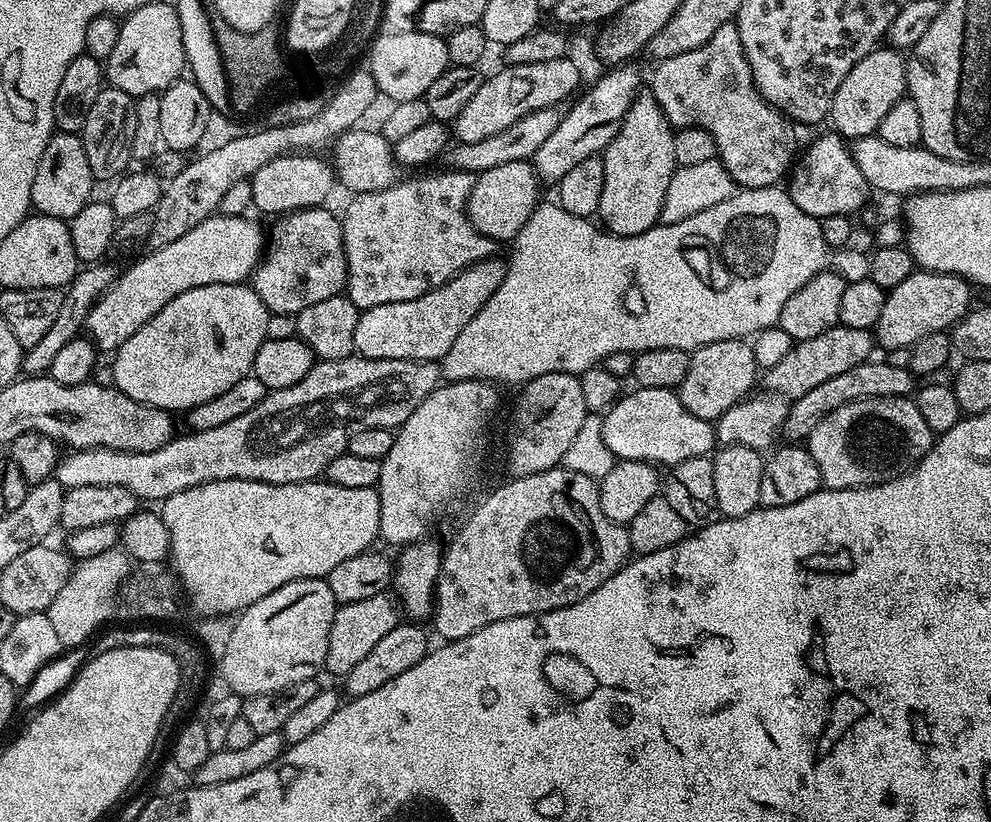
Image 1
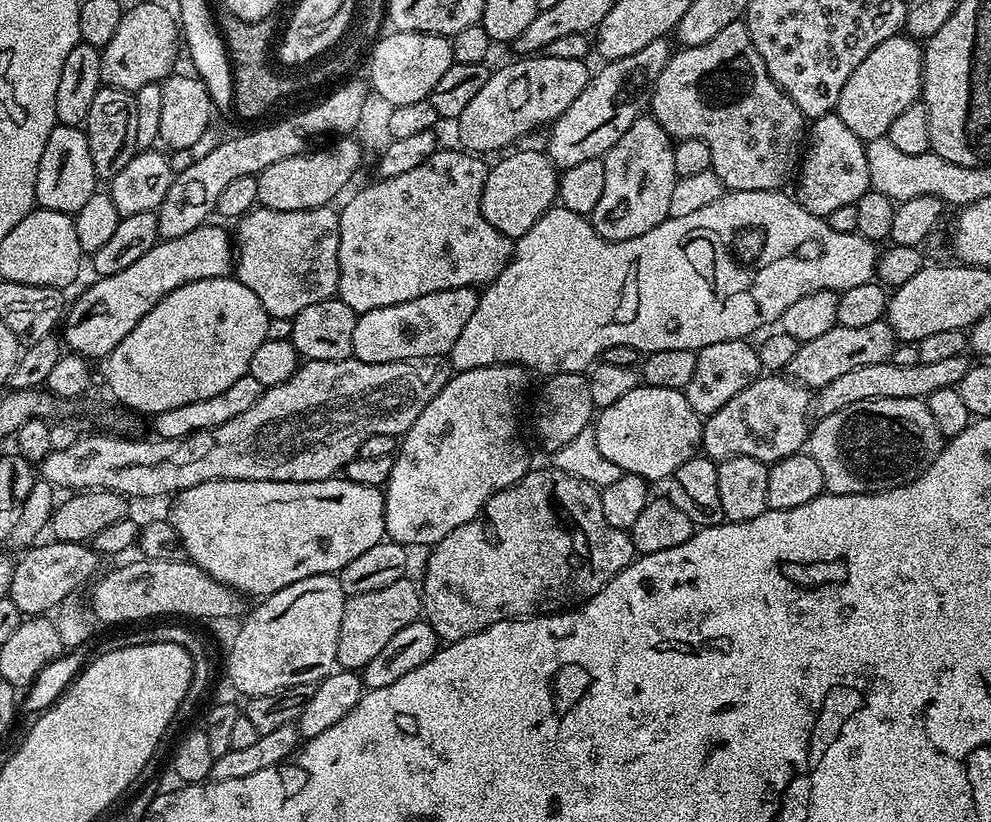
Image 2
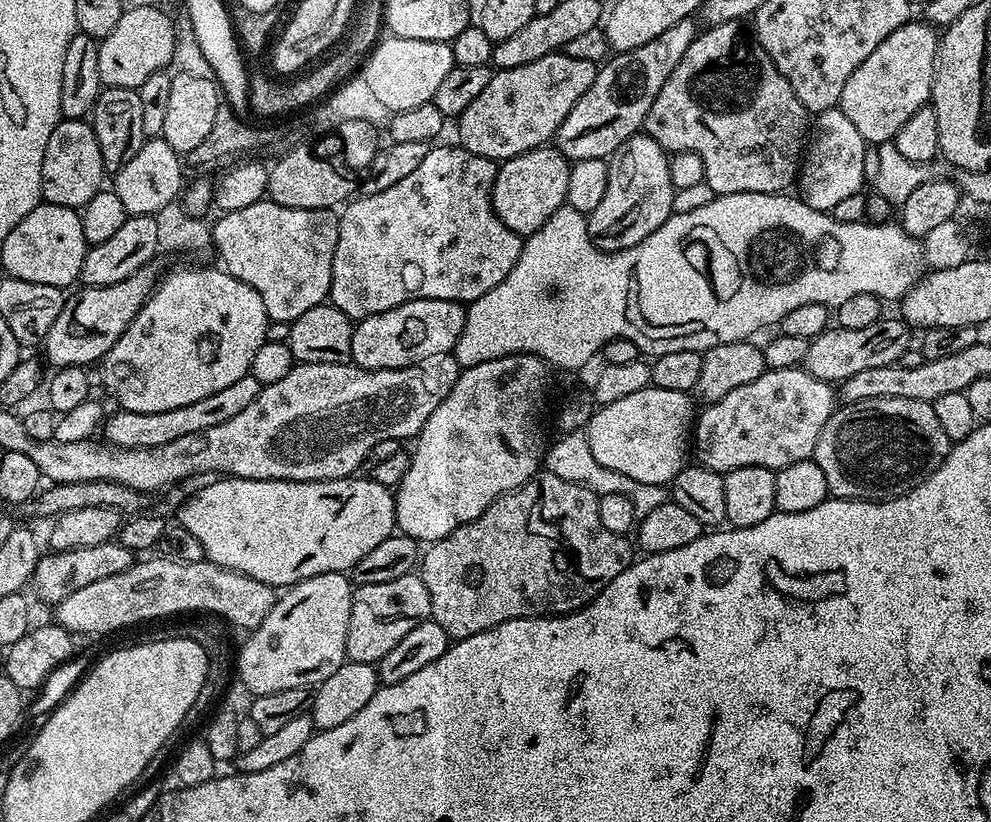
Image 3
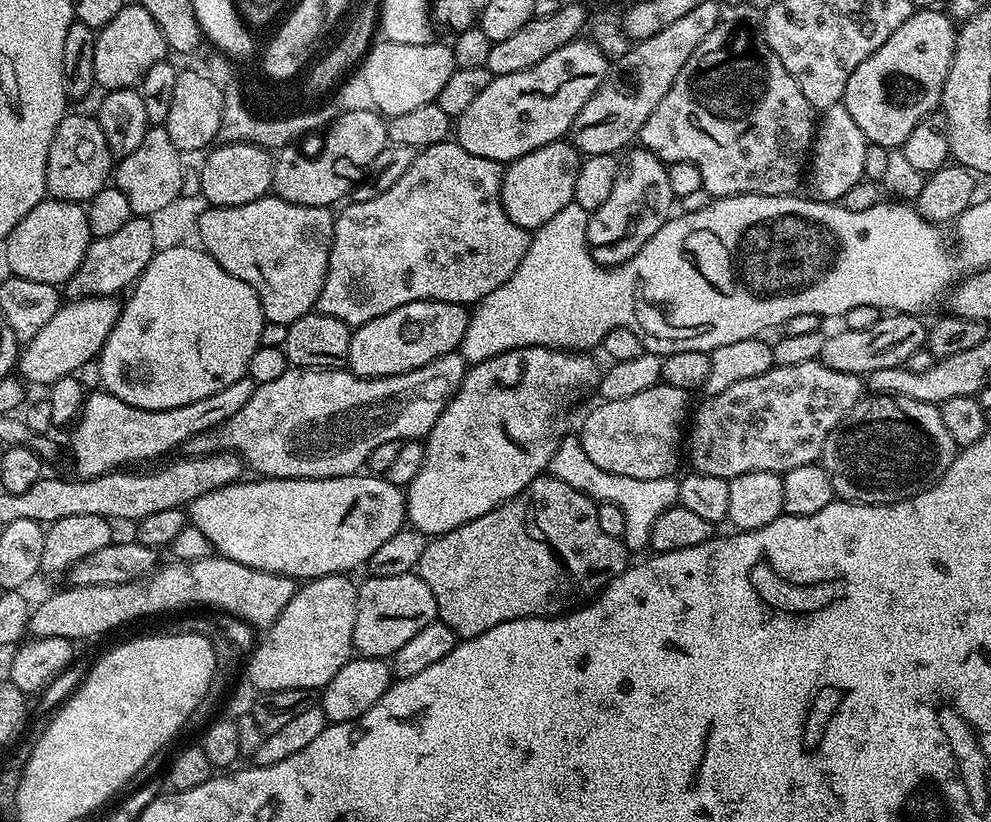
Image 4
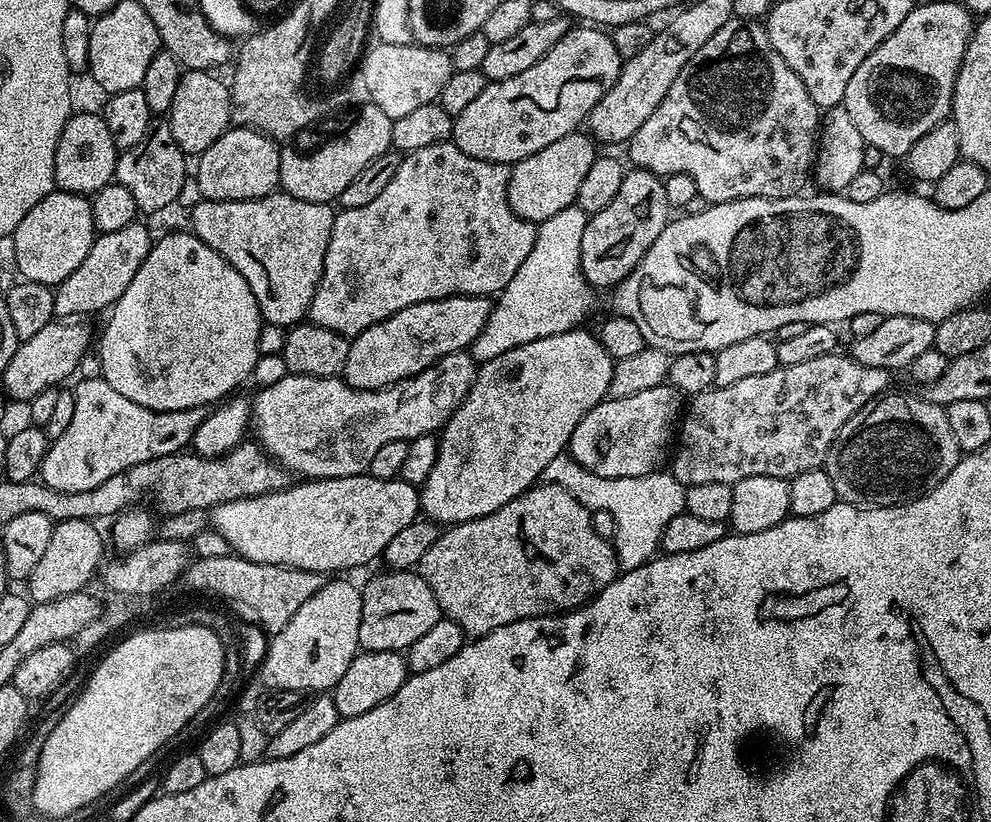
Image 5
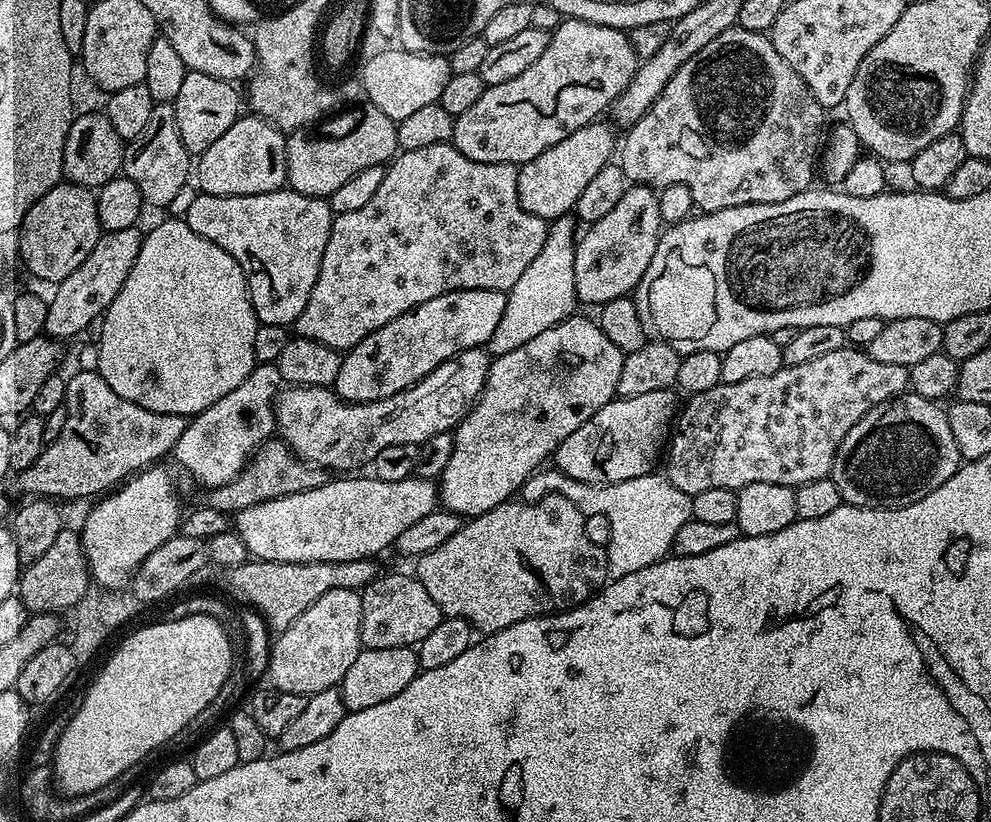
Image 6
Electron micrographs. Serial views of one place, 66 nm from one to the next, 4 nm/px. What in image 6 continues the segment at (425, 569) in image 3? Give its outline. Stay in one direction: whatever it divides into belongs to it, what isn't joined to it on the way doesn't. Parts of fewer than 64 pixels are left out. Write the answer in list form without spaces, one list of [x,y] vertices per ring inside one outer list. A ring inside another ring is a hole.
[[[550,494],[534,504],[523,502],[499,504],[486,514],[465,519],[461,523],[458,534],[454,534],[454,538],[442,542],[442,546],[438,546],[438,550],[430,550],[425,556],[419,557],[415,561],[414,575],[422,582],[422,586],[426,586],[426,594],[430,594],[430,598],[434,598],[434,602],[438,602],[444,616],[457,616],[463,620],[469,620],[473,629],[480,631],[481,628],[481,633],[484,634],[497,632],[506,626],[514,626],[514,622],[522,622],[529,616],[550,616],[557,612],[567,612],[569,608],[575,608],[576,605],[595,596],[609,579],[607,551],[601,545],[590,542],[590,538],[586,538],[584,518],[584,513],[578,510],[578,506],[574,506],[574,502],[570,502],[570,498],[562,498],[558,494]]]

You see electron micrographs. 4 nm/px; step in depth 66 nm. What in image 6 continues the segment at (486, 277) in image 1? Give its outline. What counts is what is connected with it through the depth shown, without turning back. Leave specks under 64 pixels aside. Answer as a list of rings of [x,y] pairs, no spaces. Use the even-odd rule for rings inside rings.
[[[458,290],[443,292],[438,298],[430,298],[430,302],[422,302],[417,308],[412,308],[406,314],[394,318],[394,322],[386,322],[386,326],[366,334],[366,338],[362,338],[358,346],[345,351],[340,361],[334,390],[352,404],[390,398],[406,390],[412,384],[426,378],[430,370],[442,366],[442,362],[446,362],[451,356],[456,356],[462,350],[487,345],[488,339],[494,334],[498,322],[502,319],[507,301],[507,295],[498,290]]]

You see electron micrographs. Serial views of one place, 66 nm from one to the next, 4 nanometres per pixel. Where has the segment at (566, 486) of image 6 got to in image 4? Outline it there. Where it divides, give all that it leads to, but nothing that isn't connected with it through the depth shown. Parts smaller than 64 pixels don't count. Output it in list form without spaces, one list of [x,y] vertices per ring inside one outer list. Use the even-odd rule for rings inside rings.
[[[576,434],[565,435],[558,450],[554,450],[554,458],[550,458],[548,472],[594,501],[618,506],[626,518],[622,539],[632,550],[649,547],[648,539],[650,530],[654,530],[654,522],[658,522],[658,516],[666,509],[673,508],[680,499],[680,485],[672,476],[663,476],[657,480],[626,478],[626,474],[610,474],[610,470],[602,470],[602,466],[594,466],[594,462],[586,458],[586,450]]]

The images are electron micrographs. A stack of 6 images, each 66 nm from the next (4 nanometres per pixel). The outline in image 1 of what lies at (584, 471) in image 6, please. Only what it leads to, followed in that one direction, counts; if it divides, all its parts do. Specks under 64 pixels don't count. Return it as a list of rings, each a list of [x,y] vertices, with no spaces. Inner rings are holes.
[[[637,387],[635,391],[629,396],[628,393],[621,395],[603,413],[606,446],[617,461],[641,460],[647,464],[671,466],[686,462],[686,458],[708,456],[717,447],[713,421],[690,414],[673,389]]]

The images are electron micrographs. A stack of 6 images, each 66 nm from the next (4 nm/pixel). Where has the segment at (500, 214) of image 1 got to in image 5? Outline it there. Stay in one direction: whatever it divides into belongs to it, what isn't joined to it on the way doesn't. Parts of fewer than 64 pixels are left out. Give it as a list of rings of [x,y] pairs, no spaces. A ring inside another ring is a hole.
[[[577,130],[558,138],[558,142],[550,142],[550,146],[538,150],[538,154],[522,158],[511,165],[508,173],[510,210],[514,210],[518,218],[537,226],[546,218],[558,214],[558,210],[566,210],[576,202],[578,190],[590,166],[594,166],[597,155],[597,141],[587,131]]]

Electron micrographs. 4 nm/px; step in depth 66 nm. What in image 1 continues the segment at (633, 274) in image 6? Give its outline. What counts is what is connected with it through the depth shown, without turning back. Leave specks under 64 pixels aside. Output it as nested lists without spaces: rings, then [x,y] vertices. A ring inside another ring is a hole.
[[[651,91],[637,93],[618,134],[602,154],[605,181],[597,215],[603,227],[613,235],[633,236],[656,226],[666,187],[678,167],[674,158],[675,133]]]

